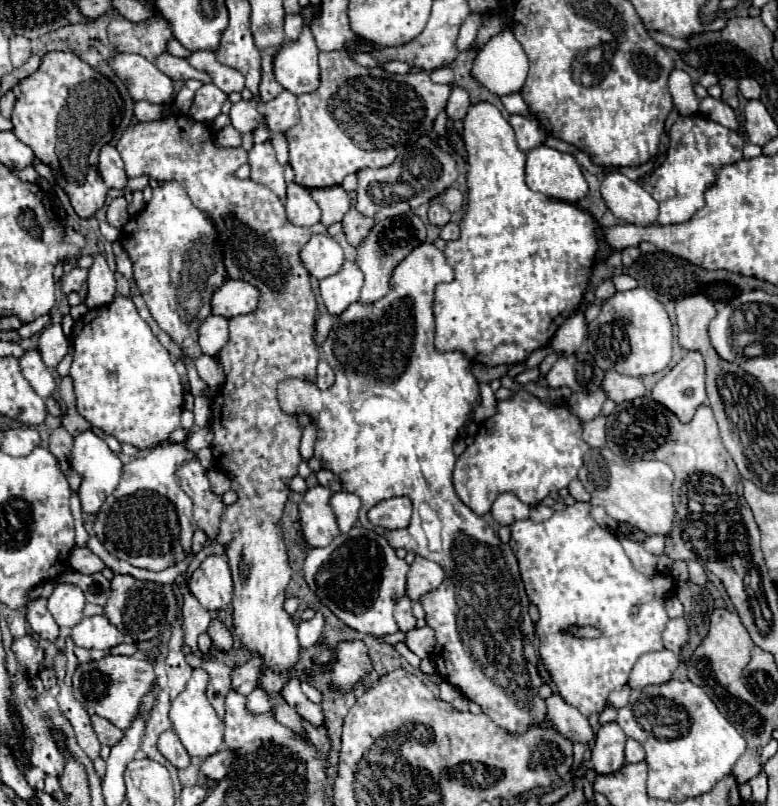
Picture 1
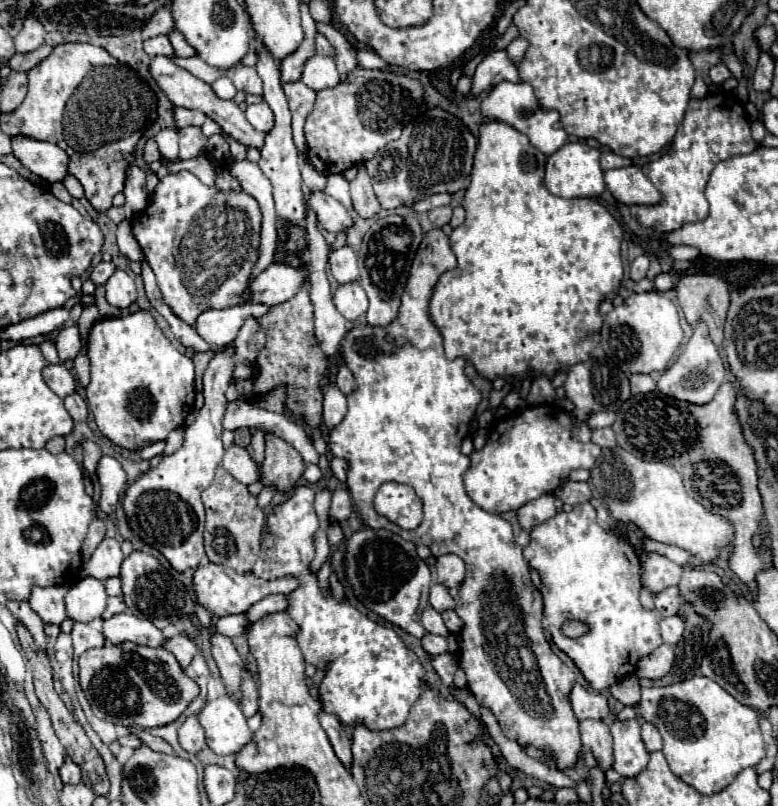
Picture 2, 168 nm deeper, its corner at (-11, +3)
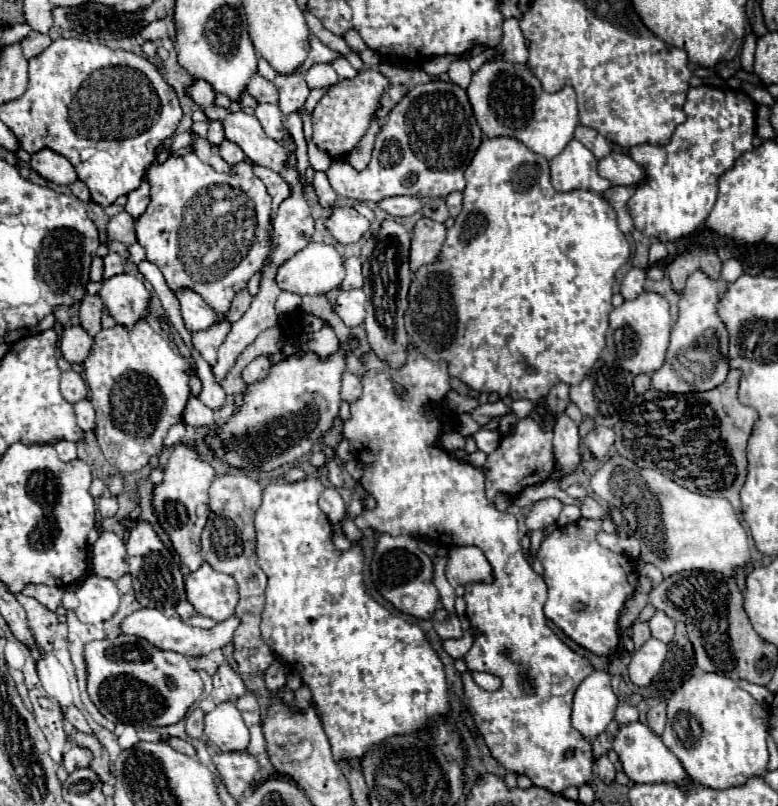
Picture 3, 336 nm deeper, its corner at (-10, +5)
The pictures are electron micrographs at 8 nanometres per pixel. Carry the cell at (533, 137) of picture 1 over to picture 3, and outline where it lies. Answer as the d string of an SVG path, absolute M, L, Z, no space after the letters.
M504 59L484 63L466 89L474 109L474 117L486 137L516 137L534 153L552 159L572 139L578 125L576 93L572 87L564 87L558 93L544 93L540 81L526 65L512 65Z

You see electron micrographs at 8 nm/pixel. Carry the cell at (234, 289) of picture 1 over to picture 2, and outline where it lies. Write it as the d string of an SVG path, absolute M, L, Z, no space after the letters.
M271 263L253 283L251 283L251 303L279 305L291 299L307 281L309 281L309 265L285 265Z

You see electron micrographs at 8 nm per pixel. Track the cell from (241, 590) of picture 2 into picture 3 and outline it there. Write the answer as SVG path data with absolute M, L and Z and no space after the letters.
M202 563L198 571L184 577L186 597L194 605L196 613L204 617L232 617L238 605L236 579L214 571L208 563Z

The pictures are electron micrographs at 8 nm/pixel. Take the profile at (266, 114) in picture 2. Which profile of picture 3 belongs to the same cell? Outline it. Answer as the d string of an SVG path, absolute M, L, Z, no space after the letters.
M256 105L256 113L254 113L264 129L264 133L276 141L282 141L284 137L284 123L282 123L282 113L278 105Z

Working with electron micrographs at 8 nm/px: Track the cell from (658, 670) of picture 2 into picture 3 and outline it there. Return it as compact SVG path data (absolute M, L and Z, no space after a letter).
M648 639L636 653L632 653L632 663L628 667L630 681L638 687L648 687L658 675L668 653L668 645L658 639Z

